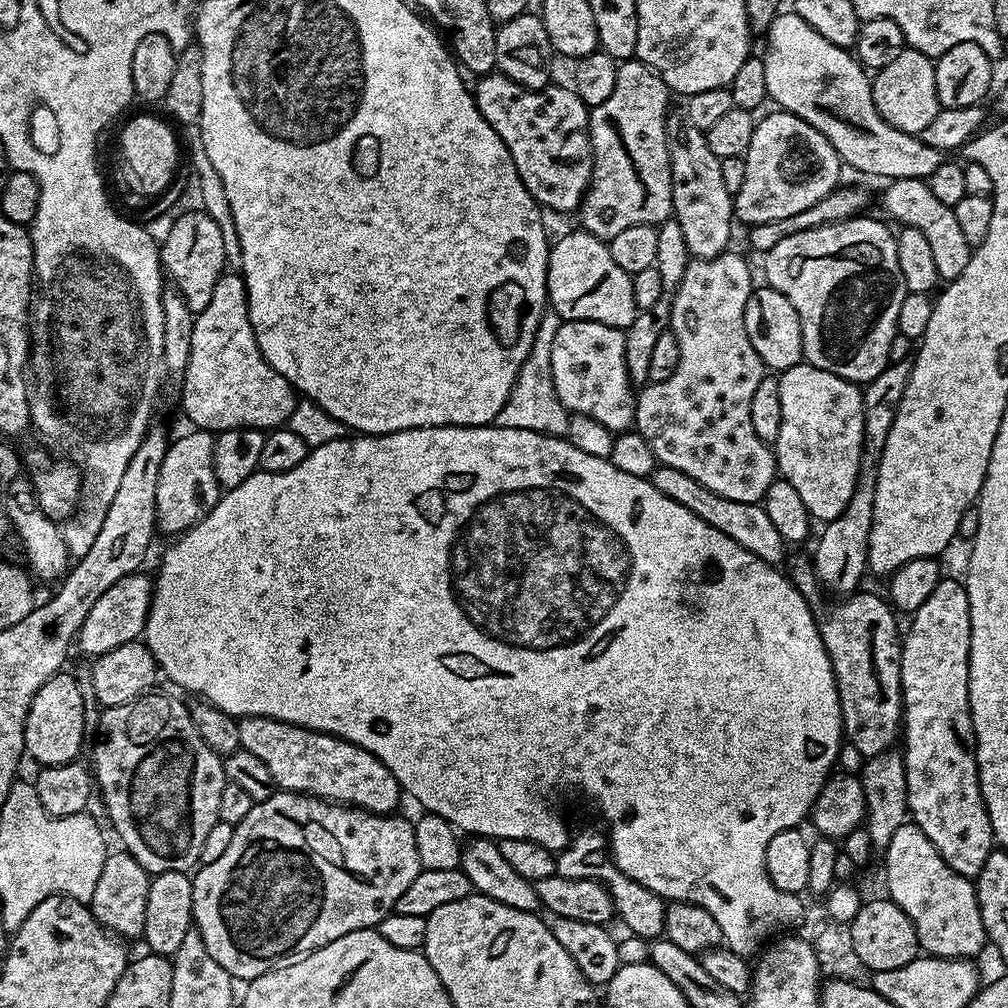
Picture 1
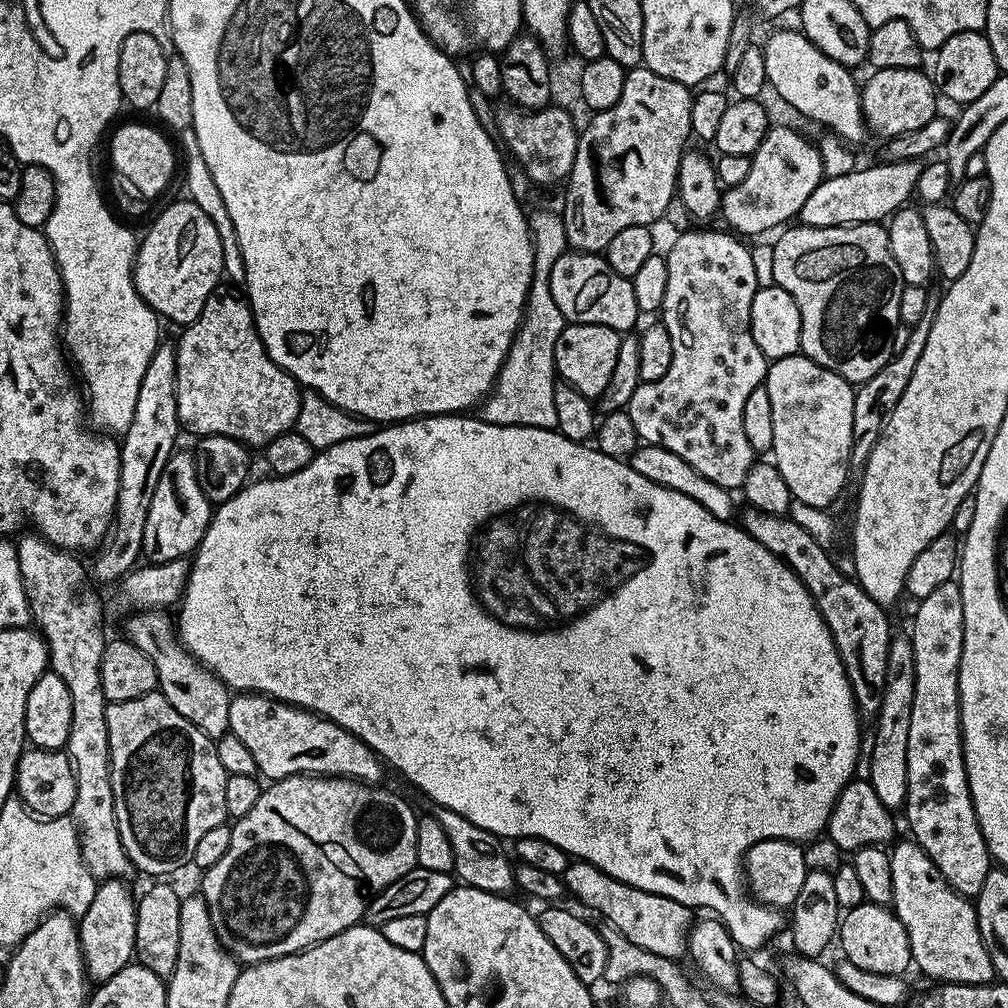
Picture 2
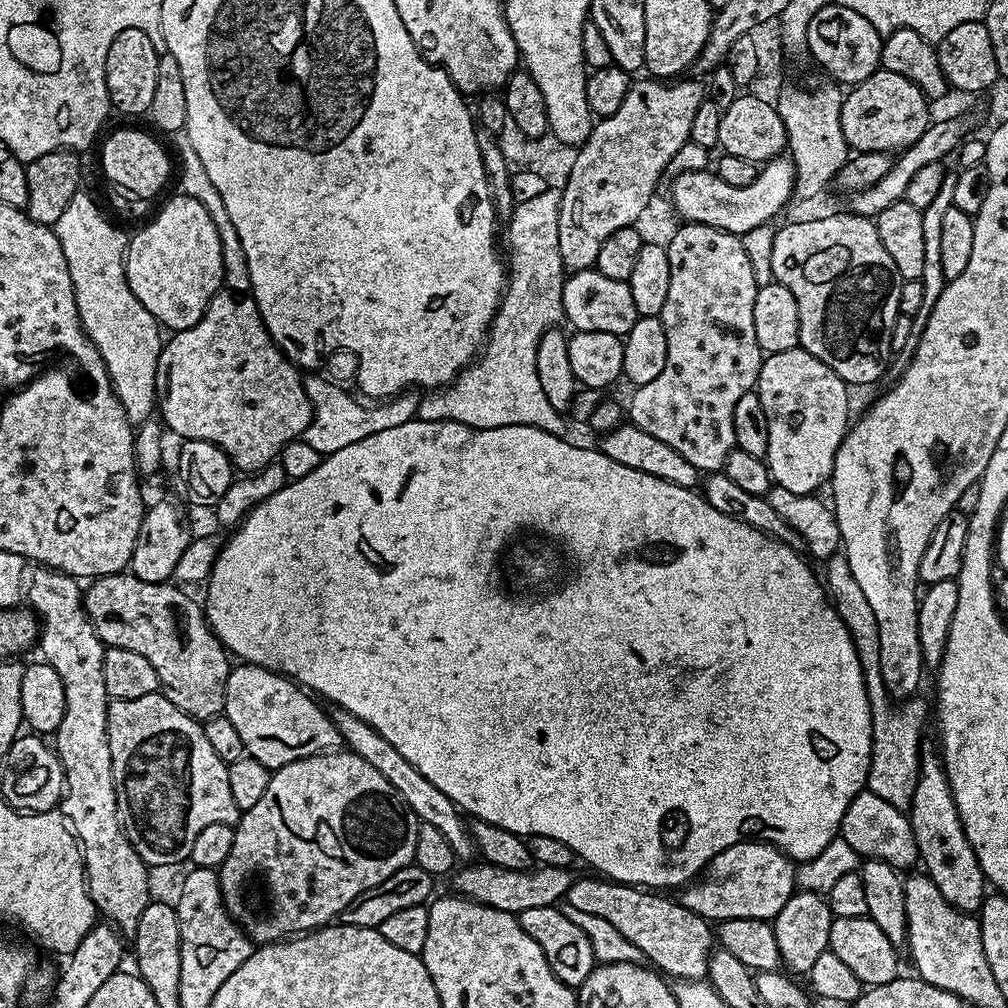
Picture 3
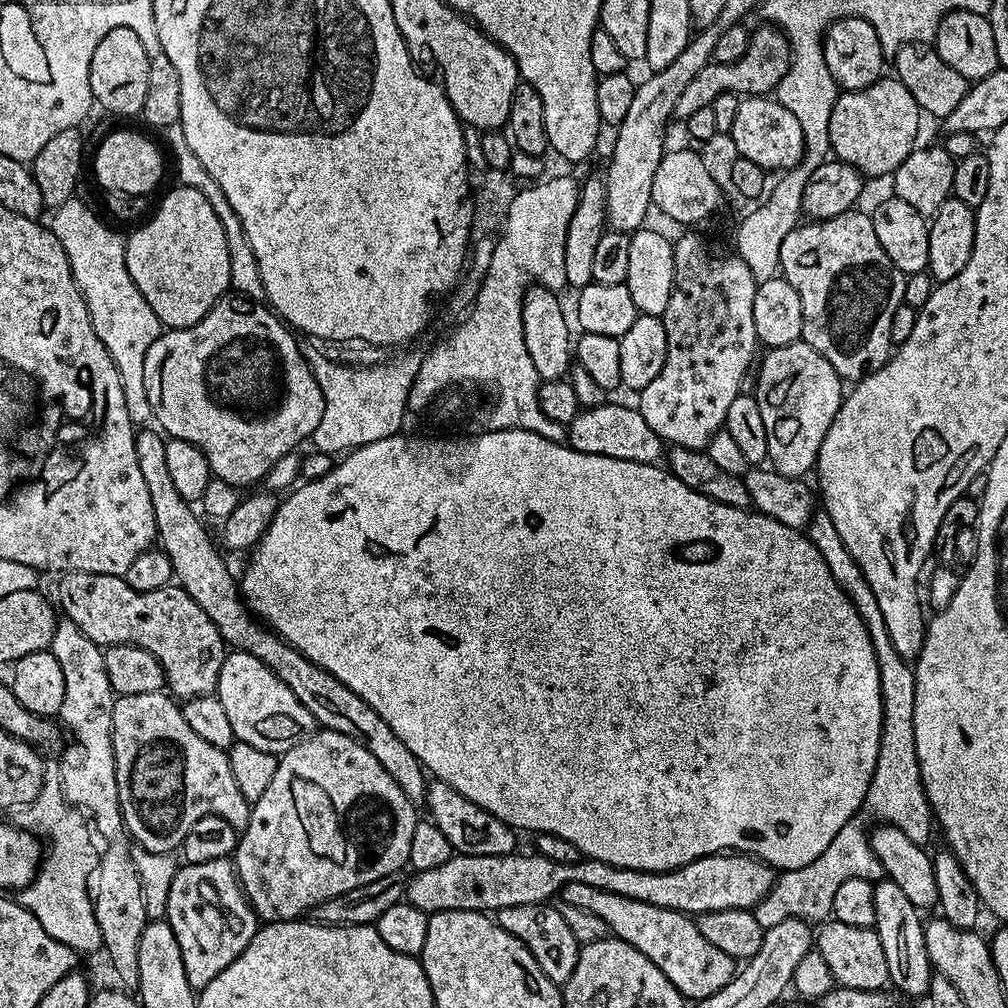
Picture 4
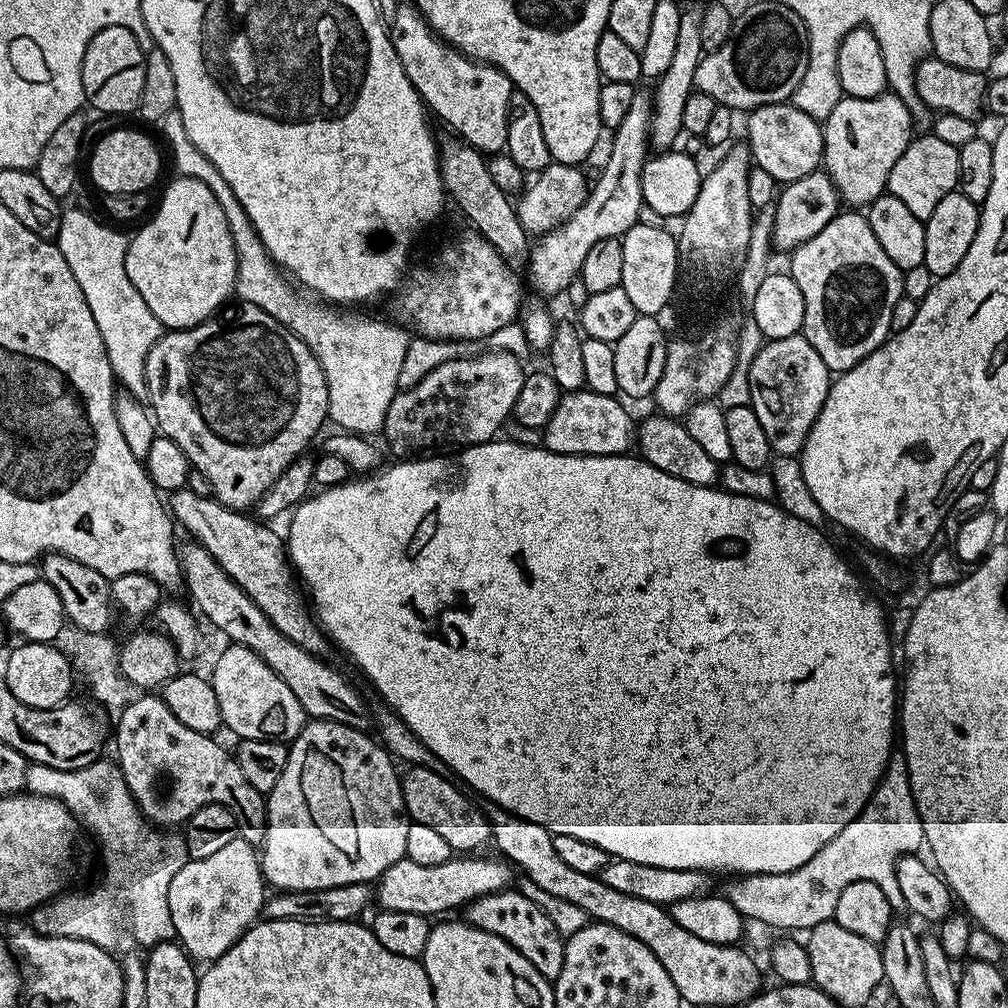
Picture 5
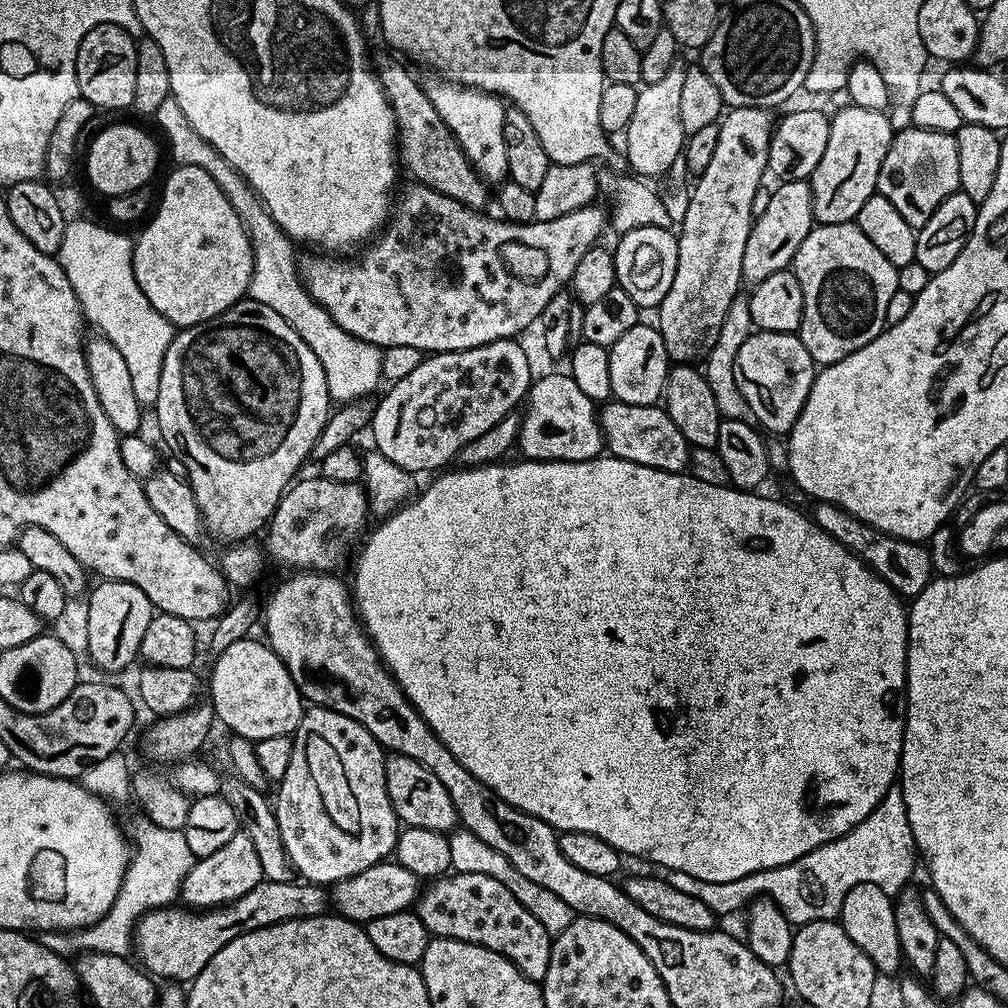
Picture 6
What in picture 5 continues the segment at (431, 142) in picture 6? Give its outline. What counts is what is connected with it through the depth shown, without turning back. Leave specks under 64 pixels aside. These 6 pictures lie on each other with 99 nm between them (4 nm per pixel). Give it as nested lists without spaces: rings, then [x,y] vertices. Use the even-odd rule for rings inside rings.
[[[452,138],[448,145],[439,149],[440,177],[445,193],[464,211],[464,216],[473,224],[475,231],[490,241],[509,265],[519,268],[529,259],[530,236],[524,231],[522,222],[516,216],[516,210],[509,193],[498,190],[494,178],[488,169],[485,153],[477,148],[469,148],[459,139]]]

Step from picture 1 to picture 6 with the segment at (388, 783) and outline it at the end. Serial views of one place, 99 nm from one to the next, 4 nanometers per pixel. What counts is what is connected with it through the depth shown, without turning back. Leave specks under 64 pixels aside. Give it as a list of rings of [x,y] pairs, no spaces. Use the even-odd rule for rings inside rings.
[[[245,638],[226,646],[222,654],[215,657],[216,665],[212,668],[212,697],[210,703],[214,709],[214,716],[229,728],[232,734],[251,742],[262,738],[278,738],[279,736],[292,736],[300,719],[306,711],[305,701],[296,688],[294,678],[288,672],[288,667],[274,655],[267,643],[260,644],[253,638]]]

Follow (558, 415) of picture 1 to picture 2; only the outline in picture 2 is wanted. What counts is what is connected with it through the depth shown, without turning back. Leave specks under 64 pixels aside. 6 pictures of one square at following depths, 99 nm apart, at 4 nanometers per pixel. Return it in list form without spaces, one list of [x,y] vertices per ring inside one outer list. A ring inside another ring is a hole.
[[[552,212],[531,213],[528,228],[532,232],[534,246],[534,274],[528,291],[528,302],[524,306],[524,321],[516,332],[514,342],[504,359],[494,391],[482,401],[482,419],[488,424],[503,428],[556,428],[554,414],[554,390],[558,383],[554,346],[558,334],[562,334],[566,323],[558,302],[554,302],[550,290],[550,274],[554,262],[569,251],[563,219]]]

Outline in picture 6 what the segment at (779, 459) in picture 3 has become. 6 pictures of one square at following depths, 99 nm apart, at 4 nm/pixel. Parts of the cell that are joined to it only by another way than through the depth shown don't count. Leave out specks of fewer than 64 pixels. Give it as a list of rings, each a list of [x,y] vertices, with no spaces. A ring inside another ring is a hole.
[[[753,331],[752,335],[746,338],[746,342],[742,342],[742,350],[738,350],[738,358],[734,362],[738,390],[742,390],[742,398],[750,402],[750,410],[754,410],[756,415],[756,424],[765,433],[791,432],[794,422],[798,422],[798,414],[802,414],[802,406],[810,394],[817,371],[818,365],[810,358],[810,350],[802,346],[799,335],[790,332]]]

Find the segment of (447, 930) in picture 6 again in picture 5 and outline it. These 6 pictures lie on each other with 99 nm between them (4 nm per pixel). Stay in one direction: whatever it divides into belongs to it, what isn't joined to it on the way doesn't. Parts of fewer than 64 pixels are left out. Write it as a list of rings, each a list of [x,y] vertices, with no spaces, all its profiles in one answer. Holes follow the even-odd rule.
[[[518,890],[486,894],[467,905],[467,912],[467,923],[473,924],[478,930],[486,930],[486,934],[494,934],[510,942],[510,946],[514,946],[514,950],[518,950],[522,958],[534,965],[538,974],[547,980],[554,982],[558,974],[562,974],[565,936],[558,934],[554,922],[550,922],[550,918],[546,918],[546,914],[542,914],[542,910],[538,910],[538,906],[534,906],[534,902],[530,902],[530,898]]]

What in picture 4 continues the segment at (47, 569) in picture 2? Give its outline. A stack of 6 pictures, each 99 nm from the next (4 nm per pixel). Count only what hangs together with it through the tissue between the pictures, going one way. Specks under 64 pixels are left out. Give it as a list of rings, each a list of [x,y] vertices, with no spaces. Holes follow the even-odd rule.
[[[60,618],[56,621],[50,651],[54,658],[58,658],[58,666],[62,666],[64,693],[58,716],[67,735],[69,732],[73,740],[73,744],[60,756],[60,792],[69,805],[72,803],[86,815],[92,816],[97,834],[104,839],[105,848],[99,853],[94,873],[92,909],[98,922],[102,952],[108,955],[113,970],[125,984],[121,985],[125,989],[136,990],[140,986],[138,942],[150,917],[144,901],[142,872],[137,857],[136,860],[132,857],[133,845],[128,830],[124,827],[124,815],[118,798],[112,745],[112,711],[116,696],[110,686],[110,678],[106,675],[104,648],[86,638],[86,634],[82,634],[74,622]]]

